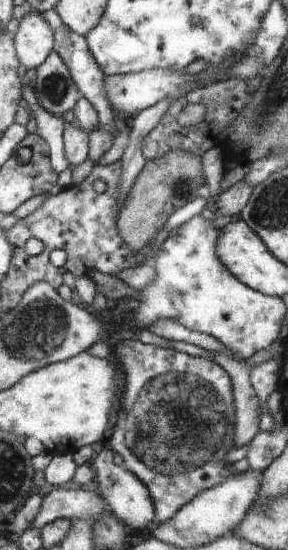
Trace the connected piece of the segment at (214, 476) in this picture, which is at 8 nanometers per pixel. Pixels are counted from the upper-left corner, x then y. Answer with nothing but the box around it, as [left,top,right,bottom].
[106,340,236,523]

